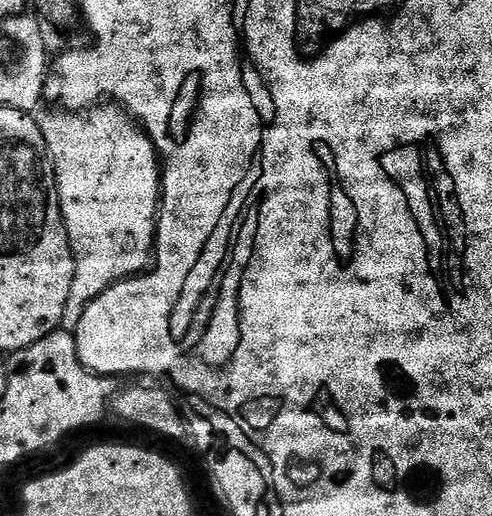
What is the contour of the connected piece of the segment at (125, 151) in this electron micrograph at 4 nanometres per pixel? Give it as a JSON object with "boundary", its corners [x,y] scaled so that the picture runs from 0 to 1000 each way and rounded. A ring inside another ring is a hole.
{"boundary":[[[211,198],[193,213],[167,217],[98,215],[106,217],[79,227],[77,238],[110,322],[126,422],[154,510],[150,547],[142,554],[142,578],[134,578],[122,636],[152,645],[159,624],[167,624],[171,597],[183,583],[205,574],[226,550],[264,535],[283,535],[303,517],[317,479],[329,312],[301,258],[234,200]]]}

